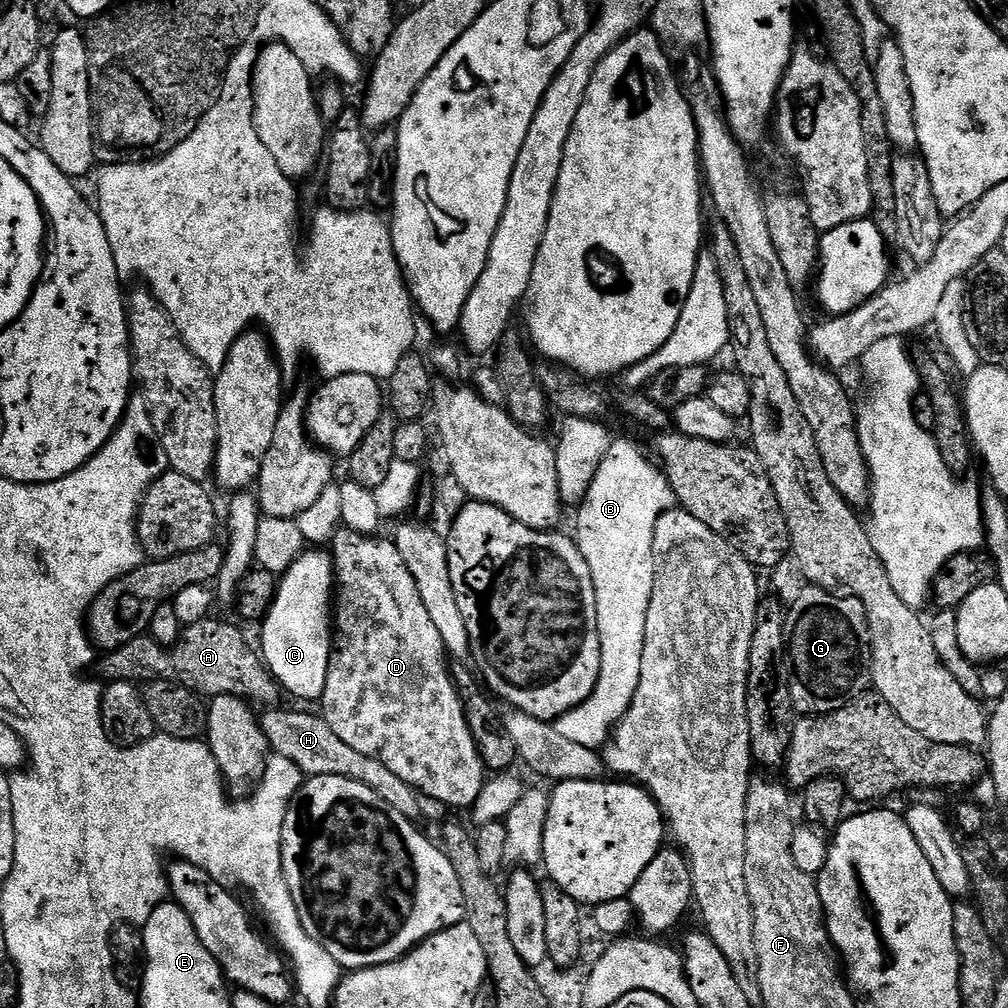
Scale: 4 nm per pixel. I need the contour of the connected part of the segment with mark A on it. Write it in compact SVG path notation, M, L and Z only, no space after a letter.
M209 618L187 625L176 642L167 646L153 640L148 634L134 638L126 642L126 646L99 657L99 675L108 682L166 680L169 684L189 688L201 698L241 696L258 706L278 703L282 689L268 671L261 653L253 645L253 649L248 645L247 638L234 625L216 619Z

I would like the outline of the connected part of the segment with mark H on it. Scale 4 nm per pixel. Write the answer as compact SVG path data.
M276 712L273 716L263 717L262 723L269 749L275 755L290 758L290 762L294 762L294 766L298 766L307 777L348 777L351 780L362 782L364 786L375 790L378 798L386 802L386 806L398 810L398 814L402 814L408 820L417 819L416 815L420 812L422 800L416 789L410 787L396 774L391 773L382 762L351 749L338 734L334 733L334 730L331 730L323 715L310 712Z

